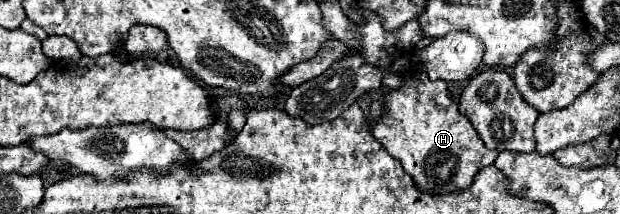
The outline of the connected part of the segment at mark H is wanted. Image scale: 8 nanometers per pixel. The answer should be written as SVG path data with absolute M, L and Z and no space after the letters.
M403 72L401 76L403 86L381 96L383 112L371 120L371 134L403 164L421 190L449 194L467 188L481 168L495 162L499 152L485 148L469 118L457 110L447 82L429 80L425 72Z

